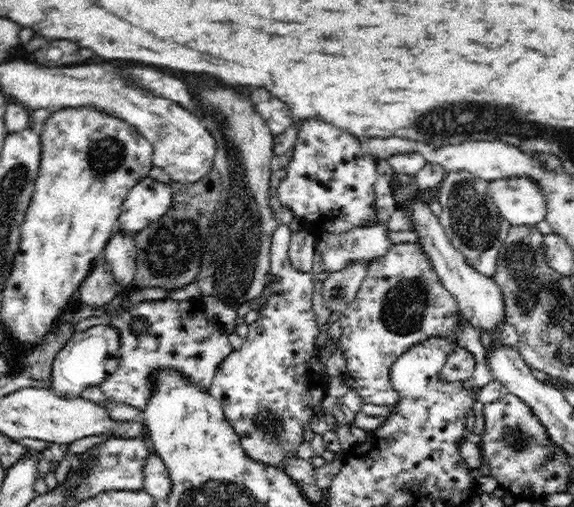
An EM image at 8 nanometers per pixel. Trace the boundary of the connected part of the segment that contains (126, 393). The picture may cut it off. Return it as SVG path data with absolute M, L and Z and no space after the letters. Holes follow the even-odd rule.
M166 297L162 300L145 300L134 304L121 315L113 318L110 322L113 328L117 328L121 336L121 346L117 360L117 370L104 382L100 382L100 388L104 395L110 399L113 406L120 403L128 404L129 407L138 408L141 412L146 410L148 400L152 398L155 376L162 371L177 372L186 380L192 381L201 392L210 392L211 382L216 376L216 370L232 354L234 349L228 341L227 334L220 332L205 313L202 311L202 302L194 300L173 300ZM138 317L147 319L148 330L146 334L135 334L132 328L133 322Z

